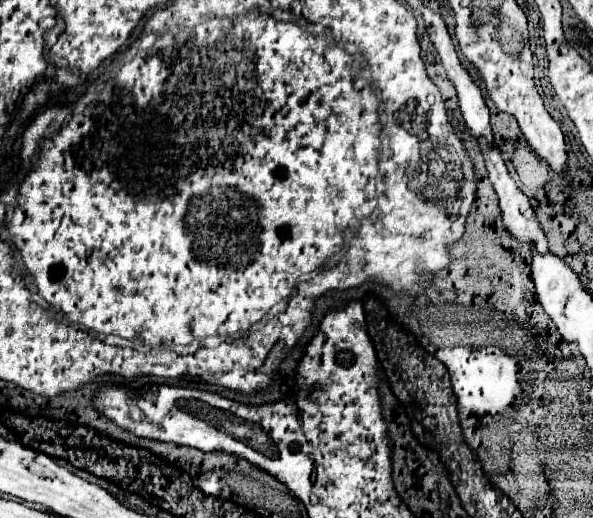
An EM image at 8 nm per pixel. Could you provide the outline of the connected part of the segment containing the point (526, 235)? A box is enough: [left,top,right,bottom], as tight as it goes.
[480,140,548,254]

